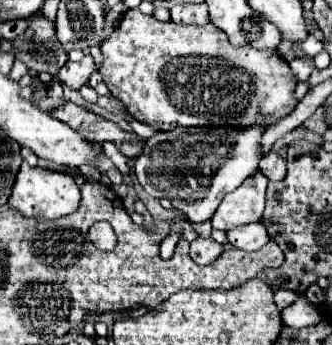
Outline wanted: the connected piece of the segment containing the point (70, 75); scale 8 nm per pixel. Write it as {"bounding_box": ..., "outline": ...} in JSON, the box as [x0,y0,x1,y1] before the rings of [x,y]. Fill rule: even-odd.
{"bounding_box":[54,55,96,91],"outline":[[[86,55],[82,61],[74,63],[74,61],[68,61],[60,71],[56,71],[54,79],[68,85],[70,89],[78,91],[82,85],[88,83],[88,77],[92,75],[92,71],[96,71],[94,67],[94,61],[90,55]]]}

